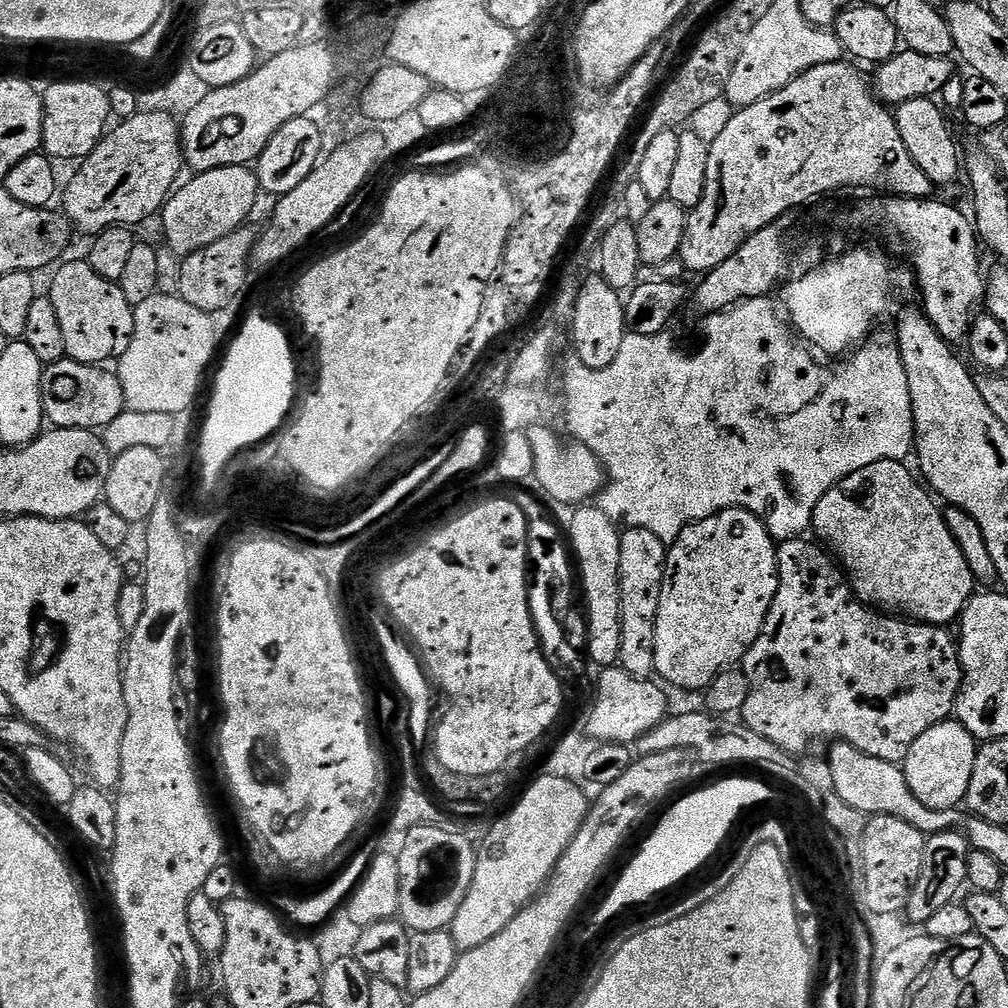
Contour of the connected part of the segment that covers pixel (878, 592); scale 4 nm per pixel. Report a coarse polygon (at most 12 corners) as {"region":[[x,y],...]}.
{"region":[[899,460],[826,490],[811,531],[861,604],[959,621],[986,534]]}

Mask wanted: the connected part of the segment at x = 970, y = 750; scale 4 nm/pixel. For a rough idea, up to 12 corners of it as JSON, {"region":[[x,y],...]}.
{"region":[[958,722],[926,730],[902,762],[914,798],[960,808],[976,737]]}

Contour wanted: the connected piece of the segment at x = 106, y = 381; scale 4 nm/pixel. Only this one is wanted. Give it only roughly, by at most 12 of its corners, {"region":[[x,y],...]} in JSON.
{"region":[[67,358],[43,374],[45,419],[103,430],[126,410],[117,373]]}

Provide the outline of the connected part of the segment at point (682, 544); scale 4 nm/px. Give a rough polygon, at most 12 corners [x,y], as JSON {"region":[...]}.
{"region":[[745,508],[668,548],[655,675],[700,694],[739,665],[778,590]]}

